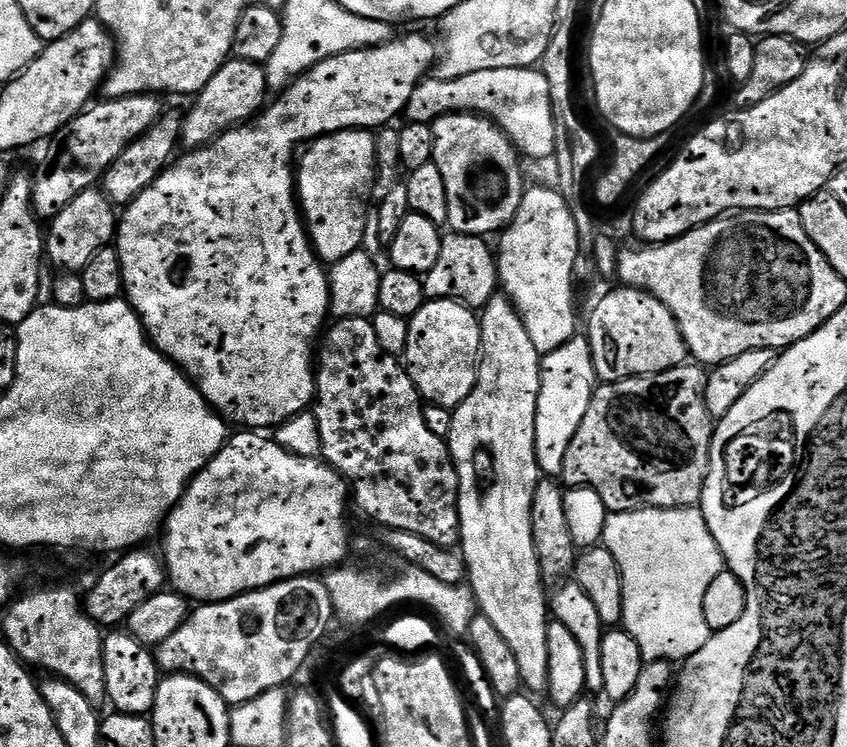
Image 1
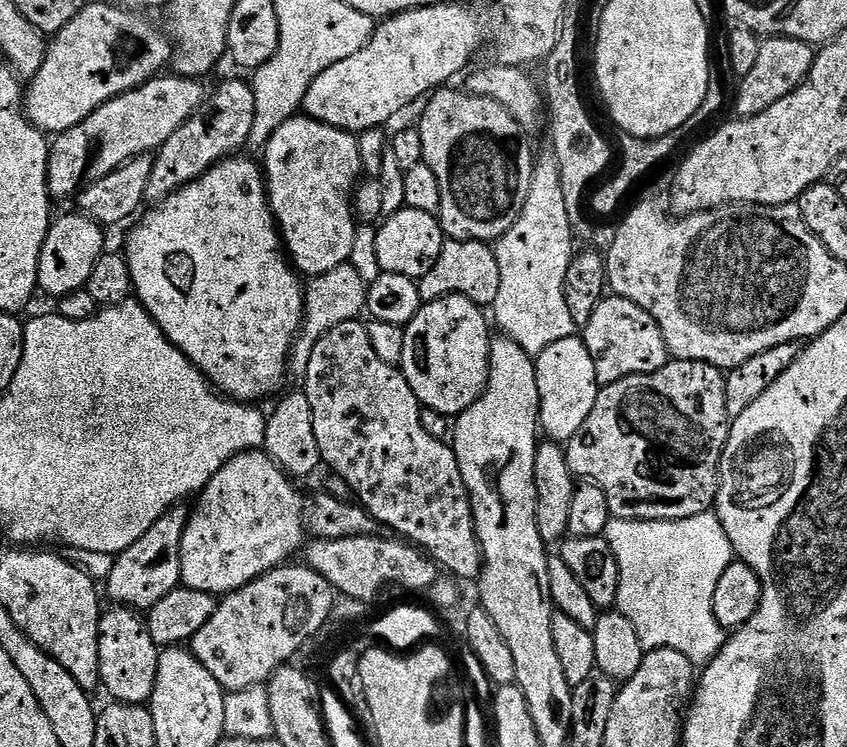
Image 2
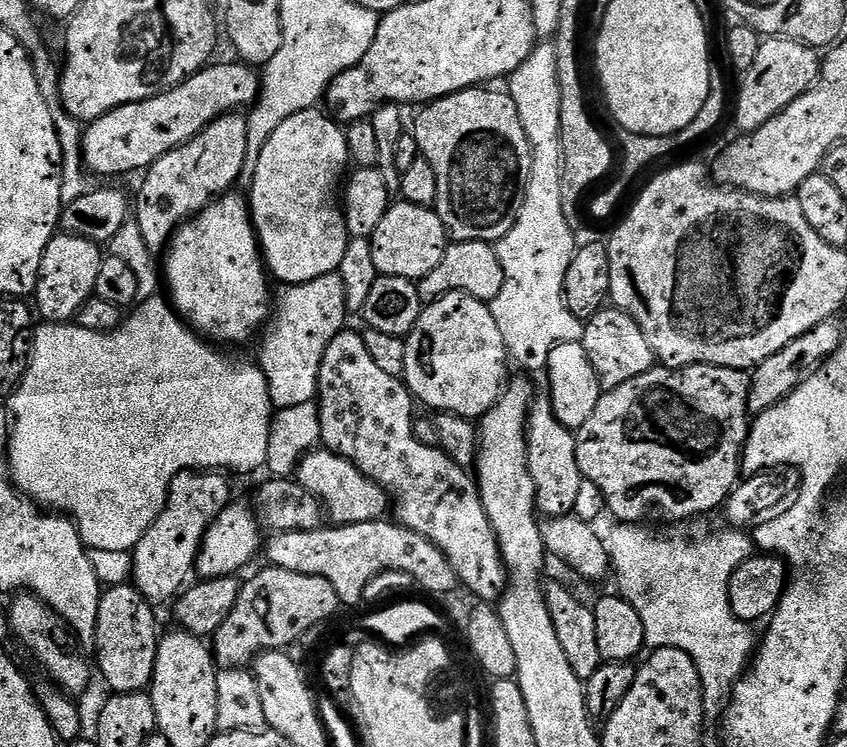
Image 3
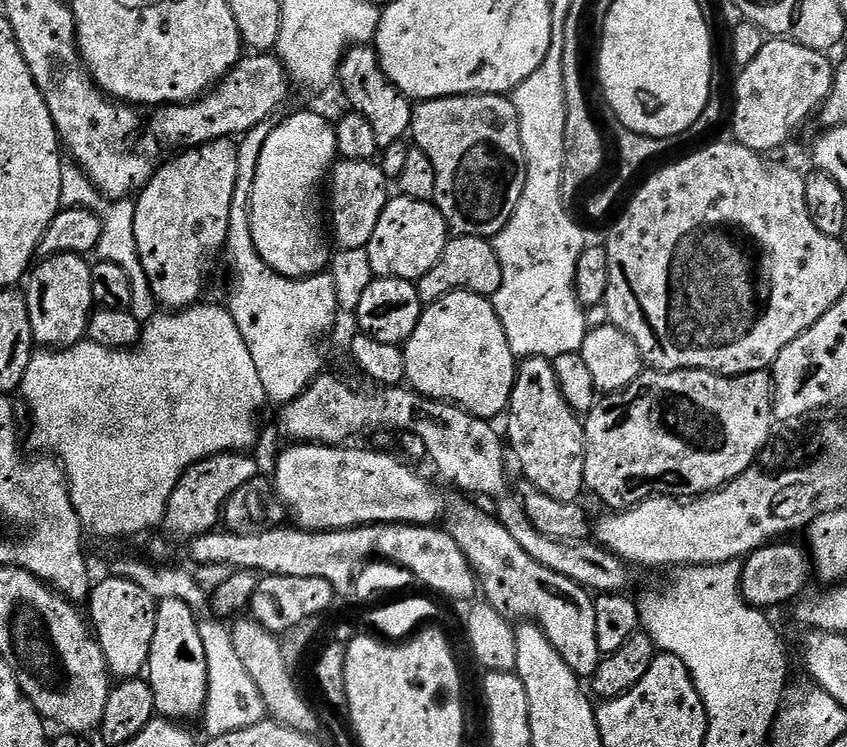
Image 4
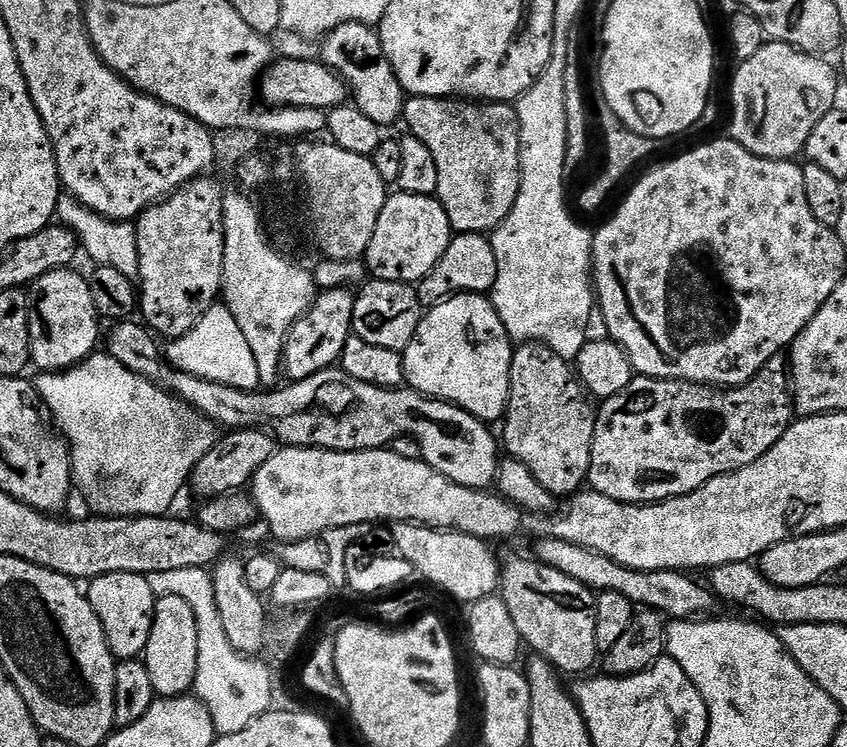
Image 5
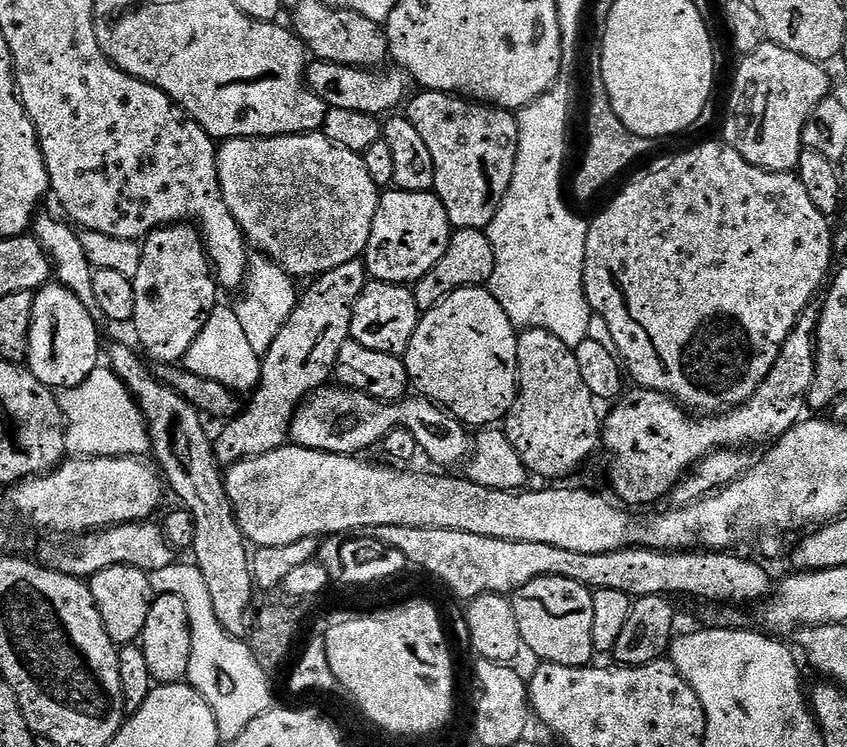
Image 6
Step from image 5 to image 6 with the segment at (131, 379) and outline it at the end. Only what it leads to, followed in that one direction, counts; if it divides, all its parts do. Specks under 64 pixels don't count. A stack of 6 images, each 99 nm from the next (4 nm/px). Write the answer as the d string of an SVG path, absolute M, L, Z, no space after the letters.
M97 366L78 386L63 389L58 396L67 427L67 455L72 458L98 456L143 457L149 451L148 423L136 399L111 368Z

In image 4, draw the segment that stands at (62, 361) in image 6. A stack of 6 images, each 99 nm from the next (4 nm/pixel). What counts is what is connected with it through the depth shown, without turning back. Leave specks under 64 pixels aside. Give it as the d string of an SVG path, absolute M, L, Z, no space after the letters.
M59 252L56 256L41 259L27 277L32 338L45 349L73 348L88 335L88 320L94 311L94 301L90 290L92 264L84 260L87 259L78 252Z

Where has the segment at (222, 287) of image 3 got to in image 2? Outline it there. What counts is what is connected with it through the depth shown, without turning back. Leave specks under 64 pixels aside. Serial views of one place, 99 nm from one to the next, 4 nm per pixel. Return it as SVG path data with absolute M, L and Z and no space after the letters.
M244 154L220 160L206 174L146 212L139 217L140 225L129 234L128 245L122 248L130 266L135 299L154 318L168 341L182 350L225 397L241 402L275 397L284 384L292 345L302 328L305 285L286 255L276 217L268 204L261 165L247 160Z

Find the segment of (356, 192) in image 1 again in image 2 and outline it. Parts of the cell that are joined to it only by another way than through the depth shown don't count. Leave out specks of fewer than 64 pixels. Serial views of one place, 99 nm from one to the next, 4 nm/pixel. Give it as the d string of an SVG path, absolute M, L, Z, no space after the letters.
M297 114L291 116L286 122L282 122L278 130L274 130L274 134L268 139L268 145L262 149L262 156L264 156L262 171L266 177L268 204L272 207L272 215L276 217L276 227L282 237L282 243L292 267L301 277L311 278L349 263L353 259L352 251L356 248L356 227L358 227L358 221L354 215L354 193L362 180L362 158L358 154L356 136L351 131L335 128L332 124L324 124L321 120L311 120L306 115Z

